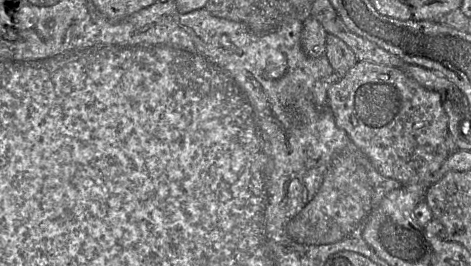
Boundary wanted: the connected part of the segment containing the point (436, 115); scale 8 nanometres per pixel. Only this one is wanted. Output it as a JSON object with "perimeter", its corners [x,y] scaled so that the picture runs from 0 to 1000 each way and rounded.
{"perimeter":[[[760,229],[699,331],[696,398],[715,474],[735,496],[796,635],[809,658],[847,680],[856,699],[909,688],[955,583],[947,553],[951,440],[934,353],[900,331],[849,256]]]}

